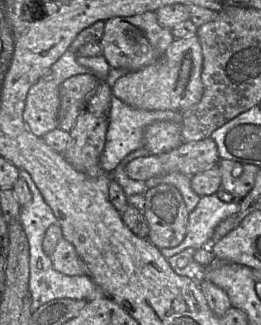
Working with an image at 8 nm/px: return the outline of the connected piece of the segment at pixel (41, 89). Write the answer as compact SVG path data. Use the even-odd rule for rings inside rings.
M42 77L28 91L23 119L36 137L58 128L59 89L55 81Z

